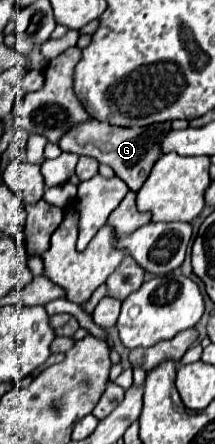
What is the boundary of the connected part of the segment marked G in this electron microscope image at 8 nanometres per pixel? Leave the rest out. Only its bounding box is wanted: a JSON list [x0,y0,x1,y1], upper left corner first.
[59,119,171,191]

